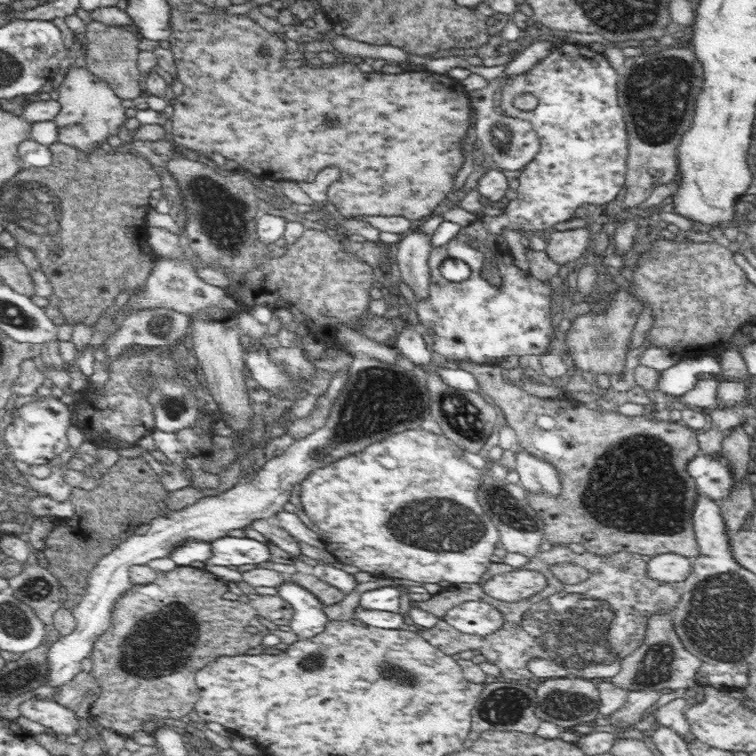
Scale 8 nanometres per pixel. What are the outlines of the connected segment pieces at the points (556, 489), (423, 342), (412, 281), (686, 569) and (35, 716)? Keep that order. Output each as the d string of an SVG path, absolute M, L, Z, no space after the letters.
M526 451L519 452L515 461L521 490L527 493L550 493L554 497L562 495L561 474L554 464L540 460Z
M410 324L400 329L393 345L416 365L431 364L432 350L428 341L418 325Z
M416 229L398 242L401 279L413 290L418 301L425 301L429 293L429 257L433 250L430 240L430 236Z
M676 553L657 554L647 558L648 577L664 583L686 580L692 573L693 559Z
M29 699L22 702L19 709L21 716L46 726L55 735L76 735L85 724L70 708L52 699Z

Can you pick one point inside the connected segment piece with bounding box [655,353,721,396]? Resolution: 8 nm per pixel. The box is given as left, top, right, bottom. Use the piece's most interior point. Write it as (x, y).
(677, 380)

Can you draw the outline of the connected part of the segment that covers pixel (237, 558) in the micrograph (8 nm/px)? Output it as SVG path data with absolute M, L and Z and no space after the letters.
M226 535L217 538L210 545L212 545L212 558L208 558L201 566L205 564L216 564L216 566L257 565L270 560L270 546L252 538Z

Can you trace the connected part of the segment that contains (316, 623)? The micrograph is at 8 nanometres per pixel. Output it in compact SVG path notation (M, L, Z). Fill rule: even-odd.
M288 579L282 584L277 584L277 594L294 609L289 627L300 640L312 638L324 630L329 621L325 615L323 604L315 594L305 588L289 582Z

